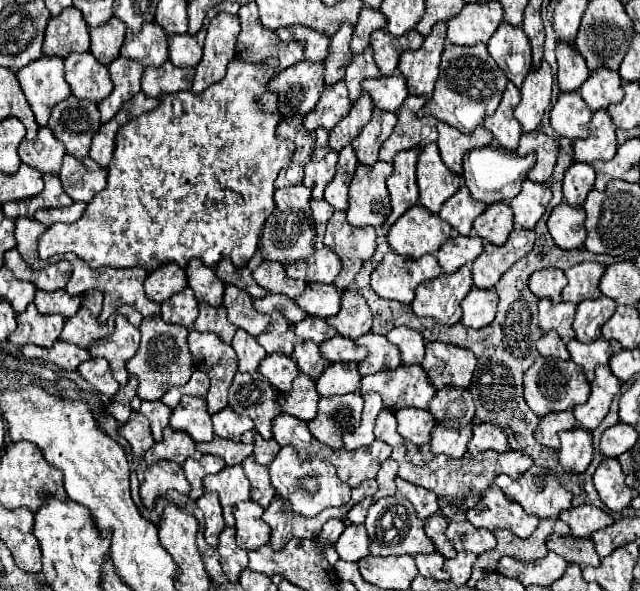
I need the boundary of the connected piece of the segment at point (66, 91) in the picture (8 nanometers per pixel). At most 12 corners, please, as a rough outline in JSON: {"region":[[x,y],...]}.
{"region":[[53,55],[17,71],[39,125],[71,95],[63,59]]}

